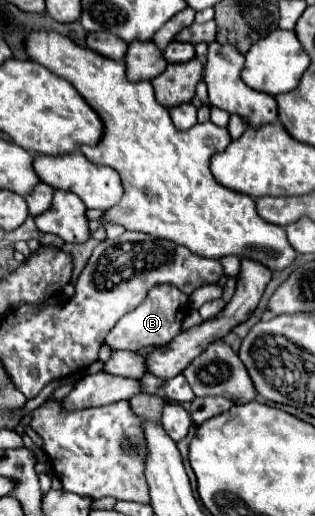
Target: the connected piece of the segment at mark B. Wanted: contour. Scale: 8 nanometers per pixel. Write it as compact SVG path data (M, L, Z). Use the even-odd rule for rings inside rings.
M154 286L146 300L132 310L130 314L124 314L126 318L120 318L120 322L116 322L116 326L108 332L104 344L110 350L140 350L140 348L148 348L148 346L164 346L168 344L182 326L184 316L188 314L188 296L182 294L178 288L174 286Z

